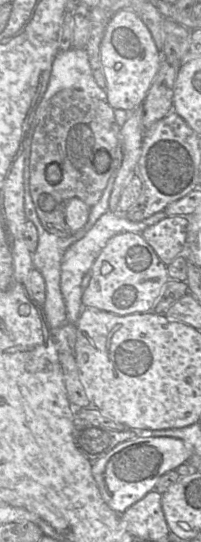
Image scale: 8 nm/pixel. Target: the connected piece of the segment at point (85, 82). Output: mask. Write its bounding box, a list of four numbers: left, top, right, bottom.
[43,48,106,100]

